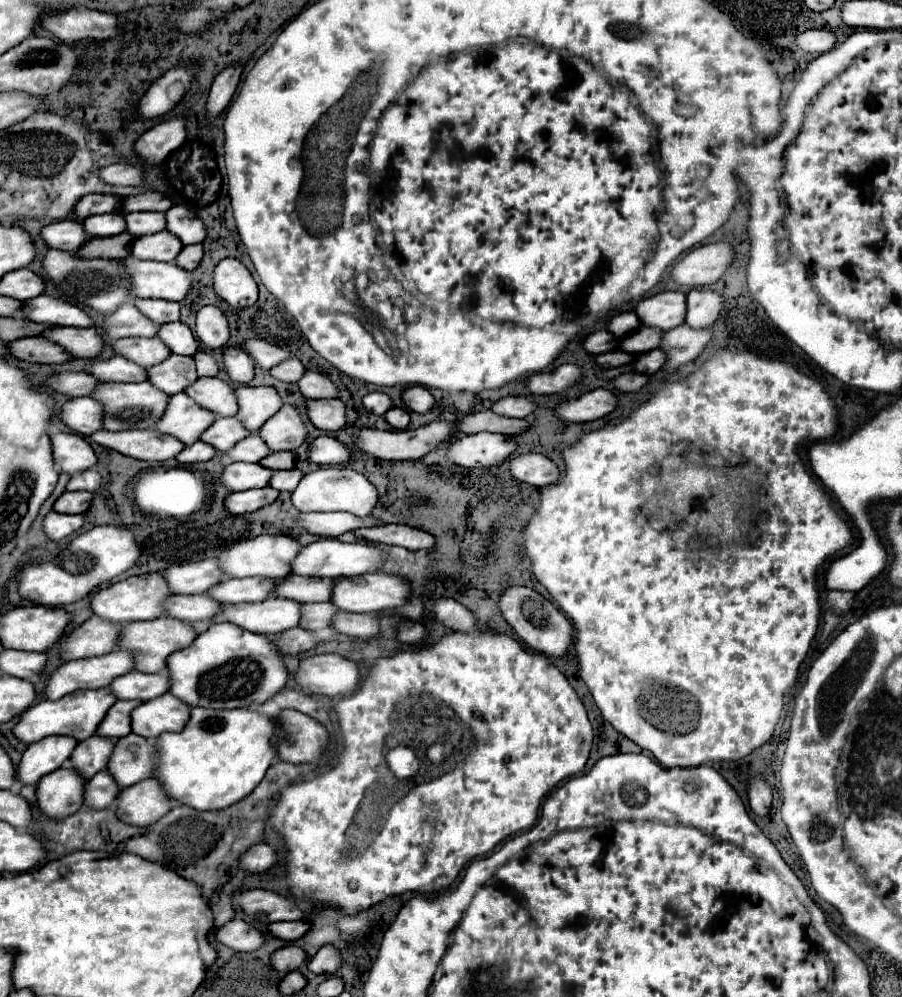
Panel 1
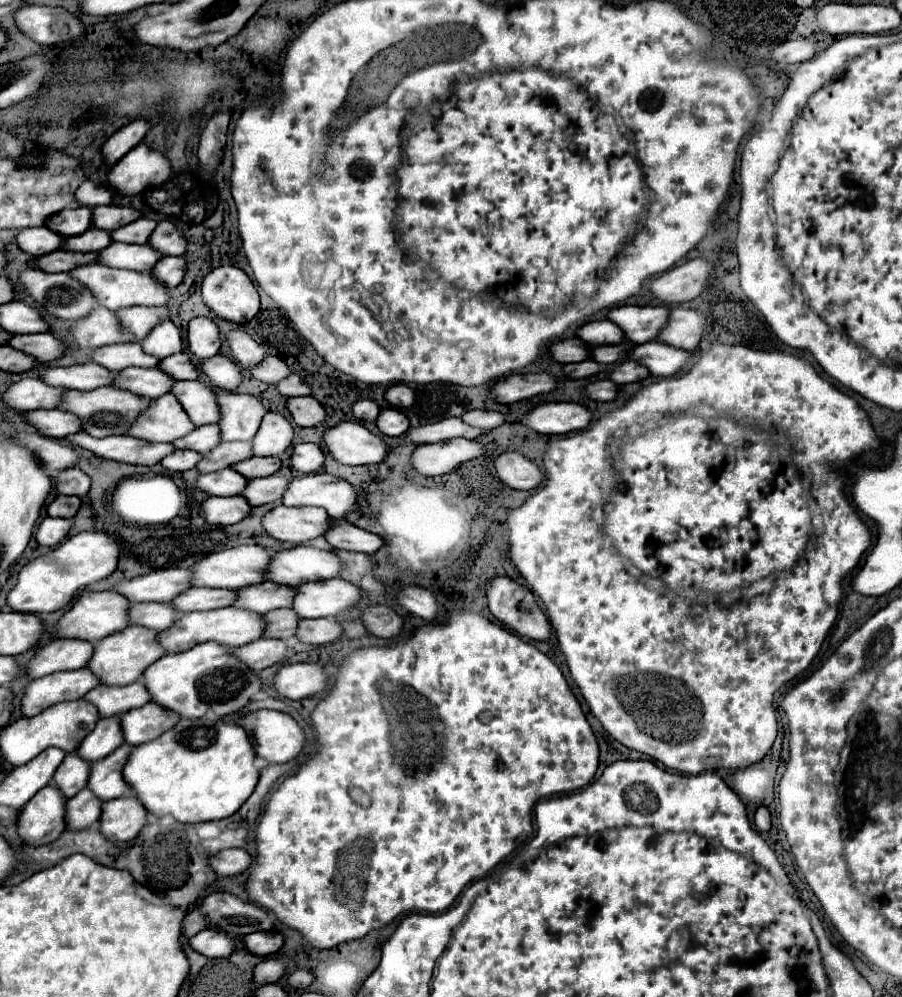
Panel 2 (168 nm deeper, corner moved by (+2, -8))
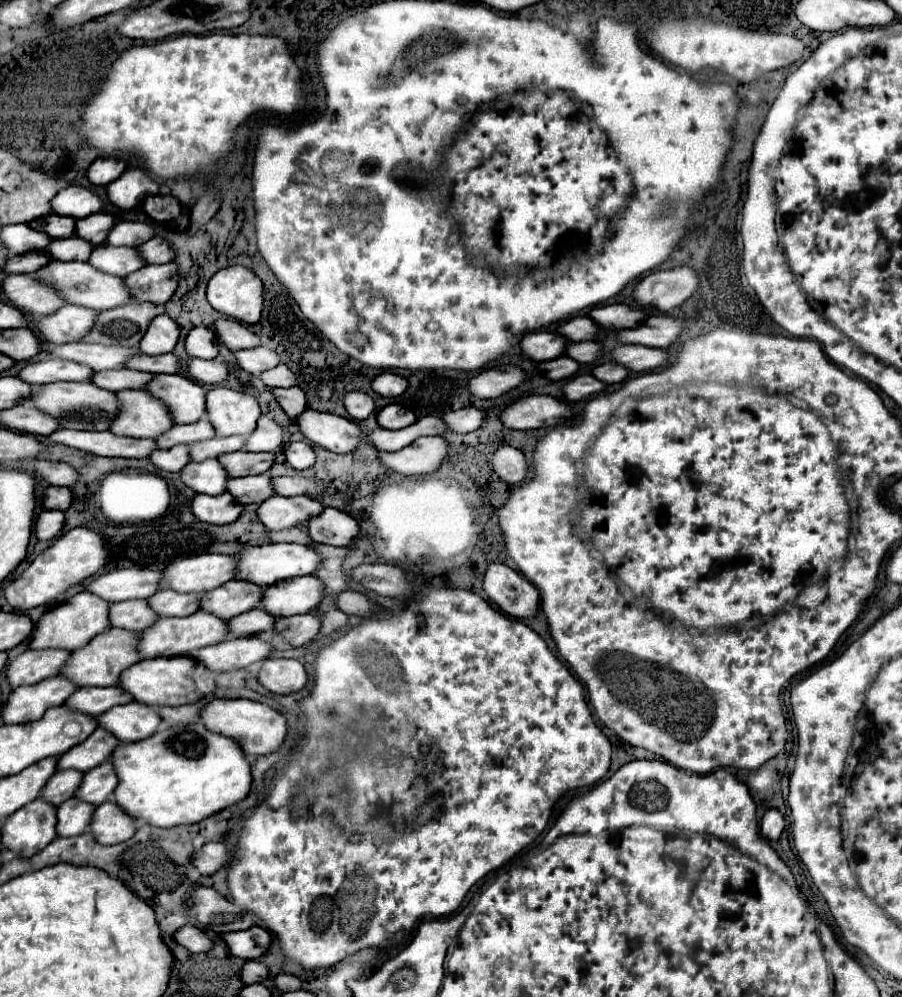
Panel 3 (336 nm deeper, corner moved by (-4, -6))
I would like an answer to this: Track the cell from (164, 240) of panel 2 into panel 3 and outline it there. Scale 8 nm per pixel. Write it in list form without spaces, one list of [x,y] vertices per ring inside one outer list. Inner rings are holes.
[[[159,236],[151,238],[149,242],[143,242],[137,248],[137,254],[139,254],[139,258],[143,258],[145,264],[167,264],[173,260],[171,246]]]

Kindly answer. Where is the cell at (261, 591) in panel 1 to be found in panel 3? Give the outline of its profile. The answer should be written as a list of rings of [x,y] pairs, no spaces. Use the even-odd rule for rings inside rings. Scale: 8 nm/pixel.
[[[161,590],[153,594],[153,598],[147,598],[149,606],[159,616],[185,616],[199,610],[199,596],[197,594],[181,594],[173,590]],[[195,606],[195,608],[185,608]]]

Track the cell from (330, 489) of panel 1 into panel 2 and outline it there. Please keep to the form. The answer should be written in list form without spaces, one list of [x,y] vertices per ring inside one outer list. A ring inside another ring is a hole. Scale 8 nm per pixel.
[[[305,474],[291,480],[283,494],[285,506],[317,506],[325,508],[331,518],[343,518],[357,506],[355,488],[345,480],[325,482],[325,474]]]

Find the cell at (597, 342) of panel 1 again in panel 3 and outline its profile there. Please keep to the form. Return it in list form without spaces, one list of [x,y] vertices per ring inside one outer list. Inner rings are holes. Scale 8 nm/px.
[[[529,332],[521,340],[521,352],[535,362],[545,362],[549,358],[553,360],[565,354],[567,344],[569,340],[555,332]]]

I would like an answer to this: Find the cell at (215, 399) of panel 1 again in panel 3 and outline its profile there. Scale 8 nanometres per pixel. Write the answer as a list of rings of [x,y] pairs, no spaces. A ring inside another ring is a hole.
[[[157,374],[145,392],[161,400],[173,424],[191,424],[205,414],[205,388],[179,374]]]

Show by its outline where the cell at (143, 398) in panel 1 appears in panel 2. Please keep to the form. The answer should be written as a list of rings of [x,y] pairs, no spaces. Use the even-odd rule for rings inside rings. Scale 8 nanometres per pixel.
[[[105,386],[105,388],[95,388],[91,392],[79,392],[79,390],[69,390],[63,396],[63,410],[69,410],[77,414],[83,422],[83,430],[89,432],[91,436],[103,438],[103,436],[113,436],[113,434],[127,434],[131,424],[147,410],[149,400],[135,396],[133,392],[115,388],[115,386]]]

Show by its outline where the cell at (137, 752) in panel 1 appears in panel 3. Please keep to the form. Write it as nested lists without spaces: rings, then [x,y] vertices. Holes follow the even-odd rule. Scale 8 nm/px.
[[[103,762],[97,768],[91,768],[83,774],[83,780],[75,792],[75,798],[89,802],[93,806],[99,806],[107,800],[109,794],[113,794],[113,788],[117,786],[117,776],[111,766],[111,762]]]

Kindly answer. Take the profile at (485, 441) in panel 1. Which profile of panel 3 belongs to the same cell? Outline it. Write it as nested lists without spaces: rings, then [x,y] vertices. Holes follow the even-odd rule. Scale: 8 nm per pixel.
[[[421,436],[417,442],[397,450],[397,452],[381,452],[379,462],[401,476],[429,474],[435,472],[441,460],[447,456],[447,442],[441,436]]]

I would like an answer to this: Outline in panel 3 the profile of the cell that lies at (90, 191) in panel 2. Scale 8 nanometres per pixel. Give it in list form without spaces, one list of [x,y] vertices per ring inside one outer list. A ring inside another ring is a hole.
[[[69,186],[53,196],[51,202],[51,212],[61,214],[61,216],[71,216],[75,220],[87,218],[89,214],[95,214],[103,208],[101,200],[97,194],[83,186]]]

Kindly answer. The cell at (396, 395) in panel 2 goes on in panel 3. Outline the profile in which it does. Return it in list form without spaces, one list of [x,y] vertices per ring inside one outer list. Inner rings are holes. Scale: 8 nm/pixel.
[[[381,372],[373,378],[371,382],[371,388],[381,394],[381,396],[387,396],[387,398],[397,398],[405,392],[407,388],[407,380],[399,374],[393,374],[393,372]]]

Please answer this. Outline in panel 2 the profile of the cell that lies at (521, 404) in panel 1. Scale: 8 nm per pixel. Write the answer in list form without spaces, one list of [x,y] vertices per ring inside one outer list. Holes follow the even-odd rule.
[[[471,410],[471,412],[465,412],[461,418],[467,424],[483,428],[483,430],[495,430],[507,422],[507,414],[495,412],[495,410]]]

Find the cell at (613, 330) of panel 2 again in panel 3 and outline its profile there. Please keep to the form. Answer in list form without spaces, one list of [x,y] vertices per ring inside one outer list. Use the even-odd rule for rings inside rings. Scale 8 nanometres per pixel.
[[[575,316],[569,318],[565,324],[557,328],[559,334],[565,334],[571,342],[583,342],[583,340],[595,340],[601,332],[601,328],[587,316]]]

